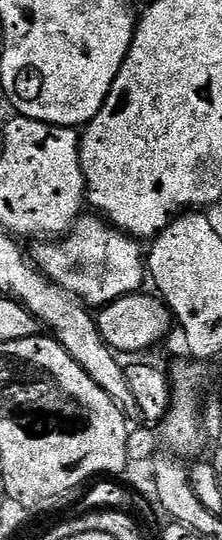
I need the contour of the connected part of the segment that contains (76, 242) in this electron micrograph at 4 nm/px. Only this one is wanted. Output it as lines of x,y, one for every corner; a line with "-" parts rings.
83,214
65,236
46,238
35,244
38,245
34,256
32,252
34,267
91,310
101,310
125,295
137,293
143,287
142,279
148,276
147,253
138,245
141,243
98,214

